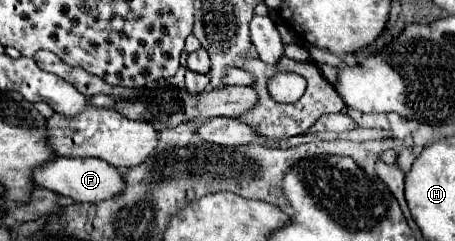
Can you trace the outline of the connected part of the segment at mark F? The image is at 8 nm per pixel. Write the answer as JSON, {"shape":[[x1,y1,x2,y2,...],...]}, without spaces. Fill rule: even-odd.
{"shape":[[56,157,54,161,48,161,46,165,38,167,34,171,34,181,38,187,50,189,62,197,70,197,74,201,88,201,98,203,104,199,110,199,118,193,122,193,122,173,114,165,106,165,102,159,68,159,68,157]]}

